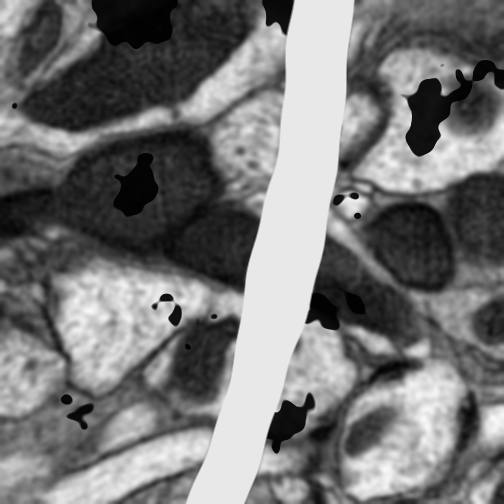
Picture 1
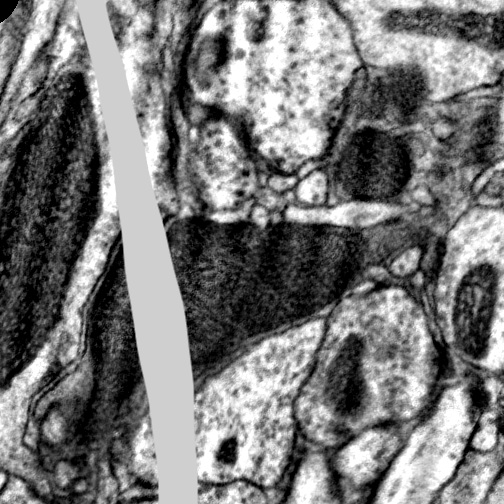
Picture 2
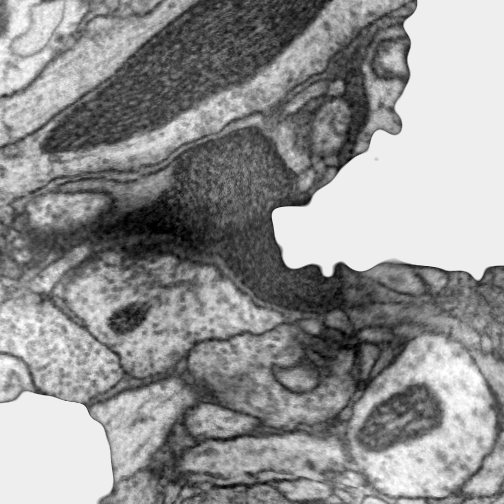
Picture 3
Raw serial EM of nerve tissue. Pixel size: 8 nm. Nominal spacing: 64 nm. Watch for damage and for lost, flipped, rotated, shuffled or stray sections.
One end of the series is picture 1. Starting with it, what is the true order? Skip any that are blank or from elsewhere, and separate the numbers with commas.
1, 2, 3

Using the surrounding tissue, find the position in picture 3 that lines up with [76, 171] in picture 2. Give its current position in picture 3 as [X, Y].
[265, 41]

